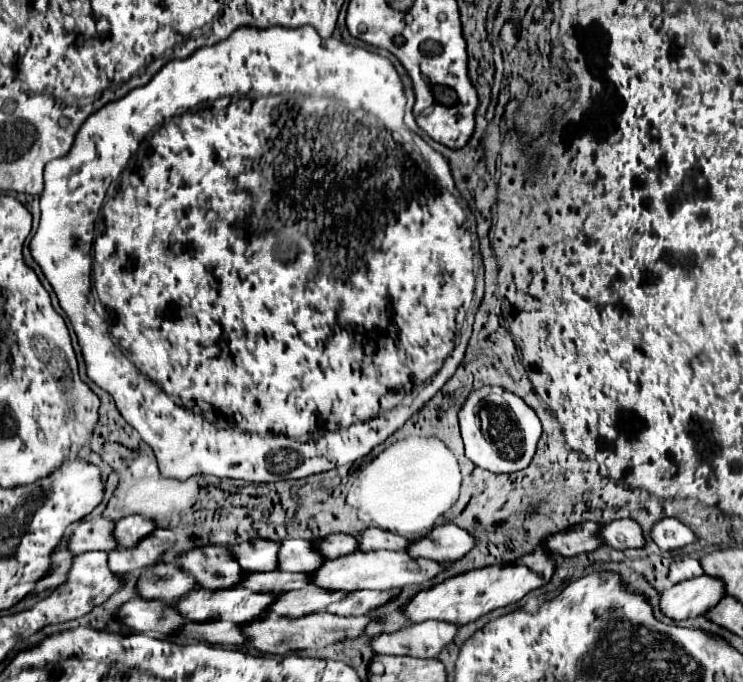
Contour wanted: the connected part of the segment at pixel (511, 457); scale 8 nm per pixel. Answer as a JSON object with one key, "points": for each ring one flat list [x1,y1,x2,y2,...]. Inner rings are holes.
{"points":[[498,387,474,389,458,417,466,457,478,467,490,473,516,473,532,463,542,437,542,425,538,415,518,395]]}

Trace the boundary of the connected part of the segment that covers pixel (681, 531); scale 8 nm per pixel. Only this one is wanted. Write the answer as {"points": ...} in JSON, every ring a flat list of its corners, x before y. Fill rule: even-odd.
{"points":[[668,517,654,525,654,529,650,531,650,537,664,551,682,549,698,541,698,535,690,527,682,525,678,519,668,519]]}

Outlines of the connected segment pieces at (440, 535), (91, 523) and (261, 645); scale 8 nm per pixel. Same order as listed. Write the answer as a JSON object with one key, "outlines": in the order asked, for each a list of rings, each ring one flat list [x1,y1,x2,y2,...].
{"outlines":[[[446,523,446,525,436,527,428,537,416,541,408,549,408,555,434,559,438,563,442,563,442,561,454,563,454,561,466,557,476,545,478,545,476,535,468,533,466,529,460,529,458,525]],[[86,519,78,525,76,533,70,539,70,551,88,553,88,551,116,551,120,545,116,543,112,519]],[[310,613,304,617,286,617,286,615,272,615,266,621,254,621,244,627,248,641,254,649,270,653,270,655,284,655,290,651,304,651,304,649,322,649,332,643,342,643,344,639,358,639,364,635,366,625,374,621,372,617,338,617,332,613]]]}

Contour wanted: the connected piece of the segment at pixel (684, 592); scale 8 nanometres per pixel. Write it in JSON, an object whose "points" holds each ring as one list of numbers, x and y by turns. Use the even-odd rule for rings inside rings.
{"points":[[702,575,662,591,660,611,672,621,684,621,702,615,708,607,714,607,722,595,722,581]]}

